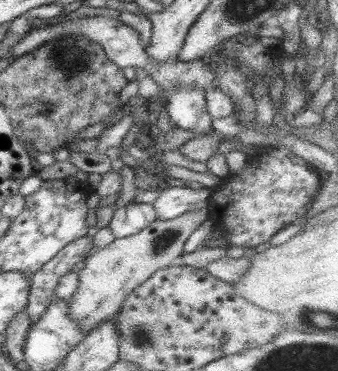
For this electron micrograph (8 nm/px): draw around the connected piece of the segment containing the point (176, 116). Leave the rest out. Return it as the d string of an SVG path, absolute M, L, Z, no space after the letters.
M179 87L166 97L165 110L175 127L201 136L212 130L211 118L206 111L204 92L201 88Z

